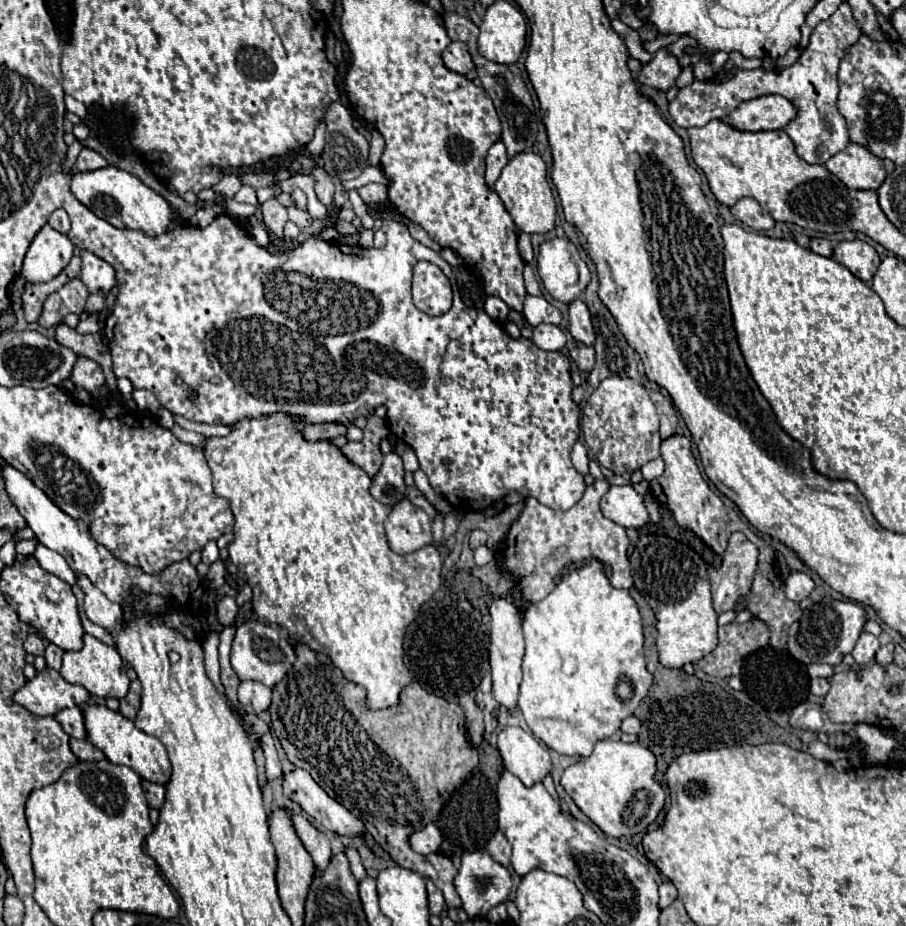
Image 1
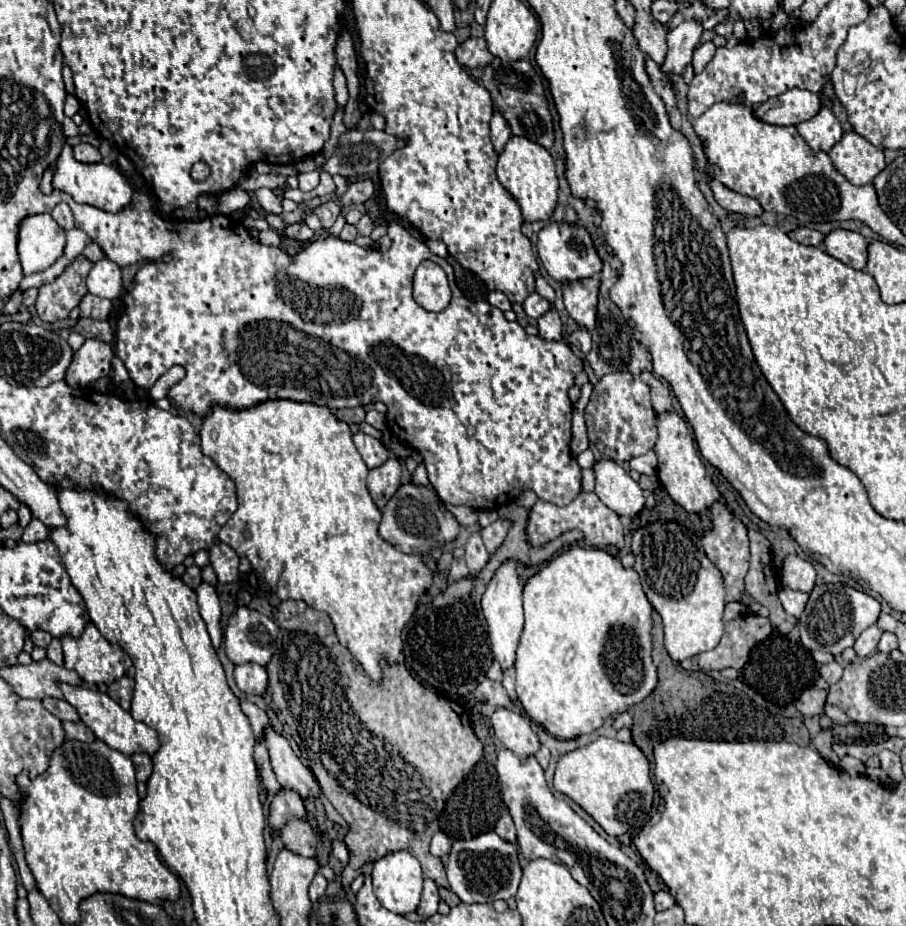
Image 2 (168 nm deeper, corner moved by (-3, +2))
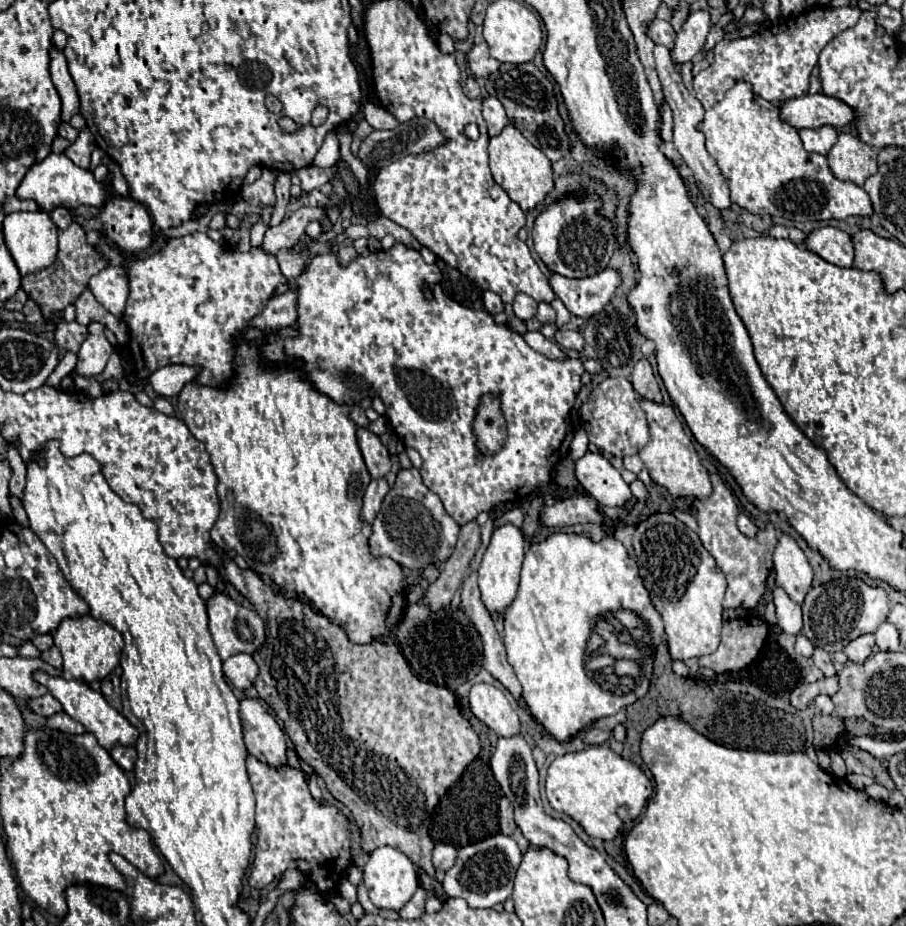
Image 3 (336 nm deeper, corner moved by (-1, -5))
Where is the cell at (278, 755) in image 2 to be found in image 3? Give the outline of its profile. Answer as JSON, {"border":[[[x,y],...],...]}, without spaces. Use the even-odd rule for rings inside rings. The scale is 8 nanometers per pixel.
{"border":[[[241,699],[241,721],[249,755],[255,755],[261,763],[267,763],[273,769],[287,765],[285,733],[259,701]]]}

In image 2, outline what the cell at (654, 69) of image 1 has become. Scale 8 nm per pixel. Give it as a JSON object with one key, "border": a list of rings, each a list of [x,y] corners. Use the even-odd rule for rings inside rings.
{"border":[[[691,18],[681,22],[677,28],[673,28],[667,34],[667,44],[669,44],[669,54],[665,58],[665,64],[661,70],[665,74],[679,74],[687,64],[691,64],[693,50],[697,48],[699,40],[703,36],[703,26],[699,20]]]}

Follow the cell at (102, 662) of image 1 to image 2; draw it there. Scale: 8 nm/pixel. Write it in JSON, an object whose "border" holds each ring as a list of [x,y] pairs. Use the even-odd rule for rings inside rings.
{"border":[[[93,622],[87,624],[87,628],[83,630],[83,634],[79,638],[73,638],[73,636],[63,636],[61,638],[61,644],[63,644],[63,652],[65,652],[65,666],[69,670],[75,670],[79,674],[81,680],[89,682],[89,684],[99,684],[99,682],[113,682],[121,676],[125,676],[127,668],[131,666],[131,658],[125,654],[125,650],[121,650],[121,646],[117,644],[111,644],[99,630]]]}

